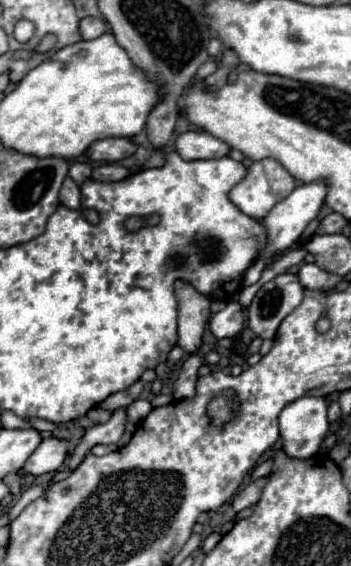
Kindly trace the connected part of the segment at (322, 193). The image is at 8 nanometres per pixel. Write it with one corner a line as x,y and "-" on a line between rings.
316,180
316,182
308,182
308,184
296,186
294,192
292,192
288,198
284,198
282,202
278,202
278,206
274,206
274,210
270,210
270,214
262,220
262,224
264,224
266,232
268,232
270,244
268,244
268,248
260,254
260,258
266,258
266,256
270,256
270,254
276,252
276,250
286,250
292,242
296,242
296,240
302,236
302,232
306,230
306,226
308,226
312,220
318,218
320,208
322,208
324,202
326,202
328,190
330,190
330,184
328,184
326,180

